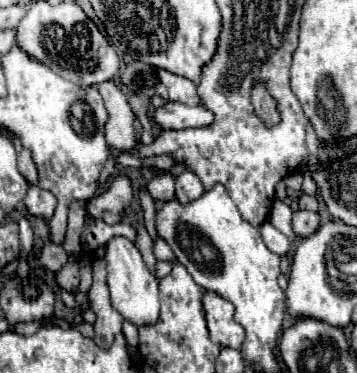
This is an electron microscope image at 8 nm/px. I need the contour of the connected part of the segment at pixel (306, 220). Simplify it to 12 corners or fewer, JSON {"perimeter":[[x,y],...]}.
{"perimeter":[[310,210],[292,216],[292,230],[306,238],[320,226],[320,216]]}

